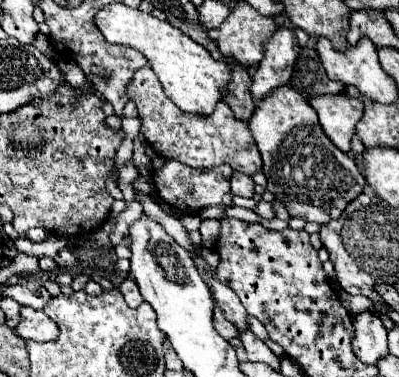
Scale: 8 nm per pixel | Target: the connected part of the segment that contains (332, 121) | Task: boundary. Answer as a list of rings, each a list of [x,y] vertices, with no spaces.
[[[338,94],[338,96],[316,96],[310,100],[310,104],[318,112],[326,136],[342,152],[350,152],[354,126],[364,112],[362,100],[350,98],[346,94]]]

